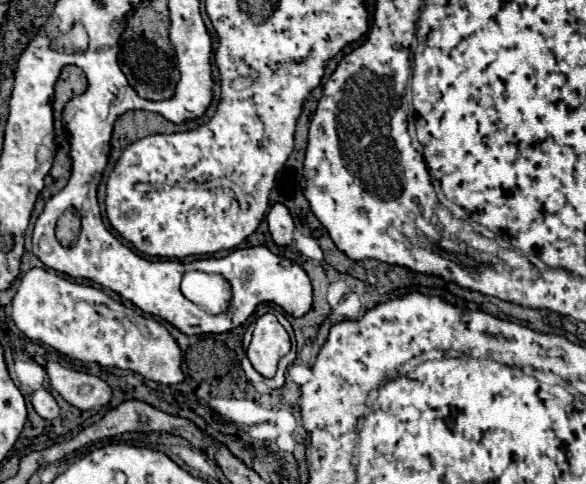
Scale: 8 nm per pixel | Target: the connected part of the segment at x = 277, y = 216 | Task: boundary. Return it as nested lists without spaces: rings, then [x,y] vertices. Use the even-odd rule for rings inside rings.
[[[274,204],[272,210],[268,212],[268,226],[274,242],[278,246],[288,246],[292,242],[294,234],[294,220],[290,216],[290,210],[284,204]]]

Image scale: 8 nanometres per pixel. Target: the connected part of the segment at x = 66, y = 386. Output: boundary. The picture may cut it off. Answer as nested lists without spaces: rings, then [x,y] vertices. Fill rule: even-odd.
[[[56,362],[46,364],[50,386],[72,406],[80,410],[94,410],[110,402],[110,386],[92,374],[64,368]]]

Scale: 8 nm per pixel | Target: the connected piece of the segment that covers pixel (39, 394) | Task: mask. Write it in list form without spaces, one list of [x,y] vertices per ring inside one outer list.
[[[38,388],[32,394],[30,402],[32,402],[32,406],[34,406],[34,410],[36,410],[38,416],[42,416],[42,418],[56,418],[58,416],[58,404],[56,404],[54,396],[48,390]]]

